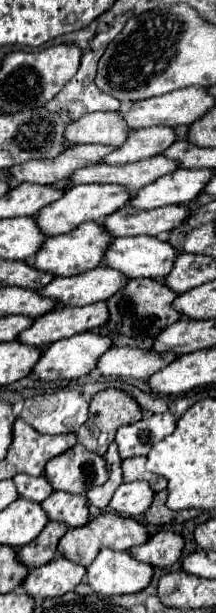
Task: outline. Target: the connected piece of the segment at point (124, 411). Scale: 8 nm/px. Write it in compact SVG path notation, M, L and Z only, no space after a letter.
M108 388L98 392L90 402L90 416L86 424L76 432L78 442L104 456L108 444L114 440L116 430L124 424L138 422L142 418L142 408L124 390Z

